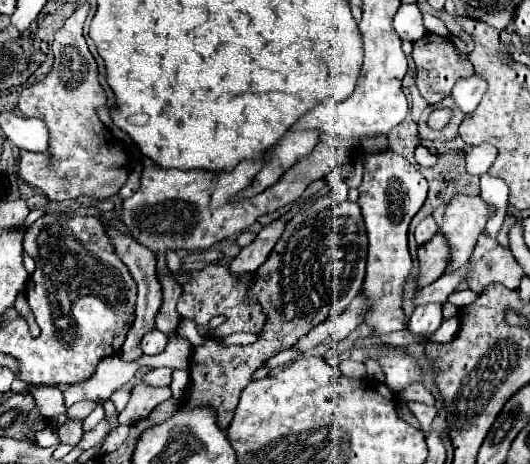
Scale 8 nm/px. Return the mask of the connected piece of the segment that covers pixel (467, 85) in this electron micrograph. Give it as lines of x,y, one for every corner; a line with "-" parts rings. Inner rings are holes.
472,75
472,77
460,79
456,83
456,87
452,89
452,97
454,97
458,109
464,115
468,115
478,107
480,99
484,95
484,89
486,89
486,81
482,77
478,77
478,75

